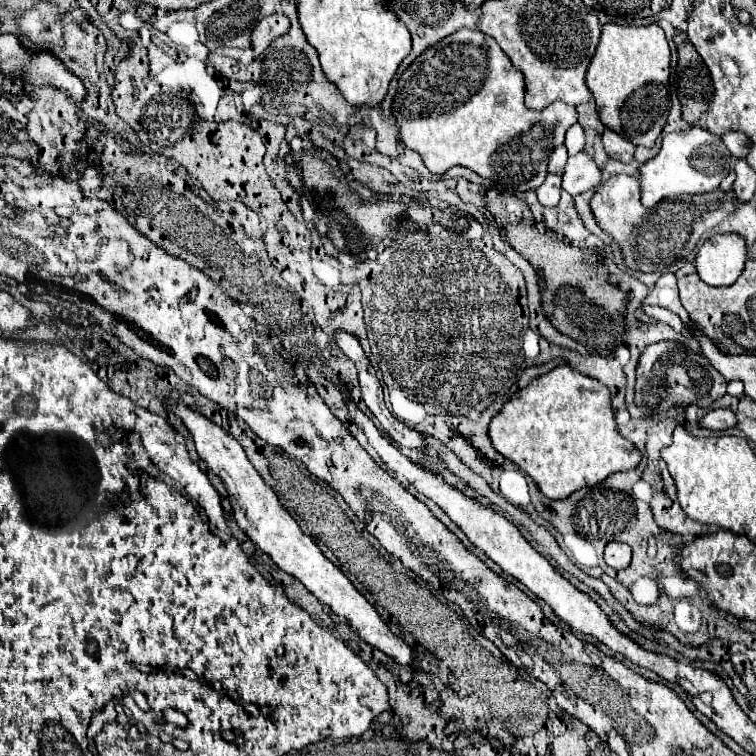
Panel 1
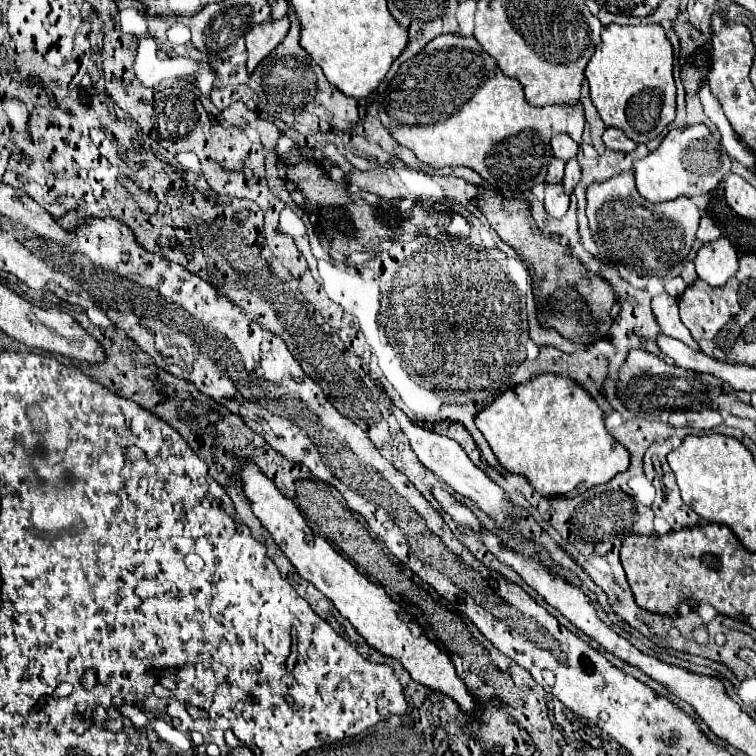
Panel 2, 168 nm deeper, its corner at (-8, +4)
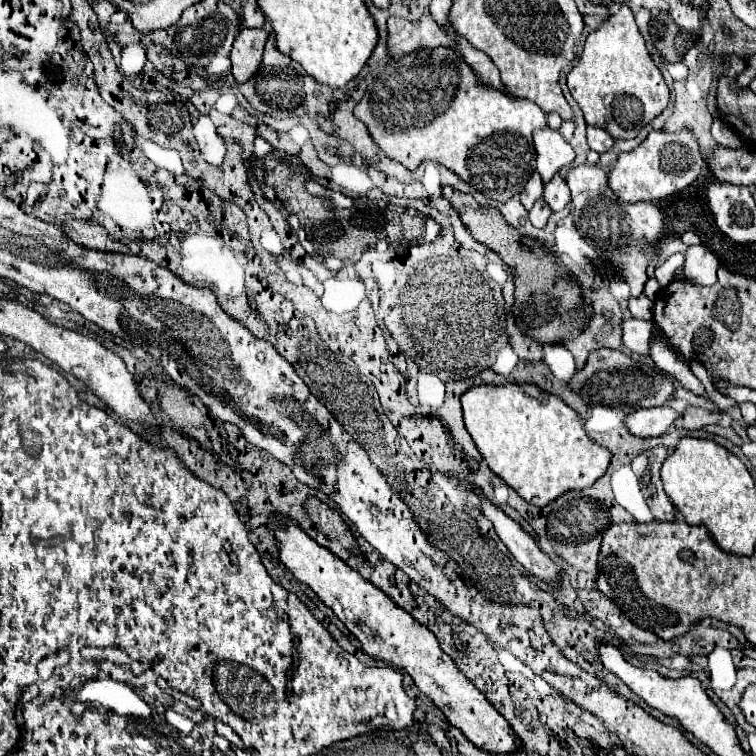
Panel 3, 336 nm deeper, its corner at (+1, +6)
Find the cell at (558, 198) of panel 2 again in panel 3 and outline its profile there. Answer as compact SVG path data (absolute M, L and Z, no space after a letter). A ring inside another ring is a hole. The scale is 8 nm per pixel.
M538 200L534 204L534 208L530 210L530 222L536 226L536 228L544 228L548 218L550 218L552 212L548 212L548 206L544 204L544 200Z

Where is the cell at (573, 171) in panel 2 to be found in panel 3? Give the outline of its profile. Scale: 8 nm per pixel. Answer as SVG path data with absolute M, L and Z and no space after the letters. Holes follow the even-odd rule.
M556 174L546 186L544 186L544 202L550 206L552 212L558 212L562 210L568 200L570 200L570 192L568 192L568 186L564 184L564 180L560 178L560 174Z

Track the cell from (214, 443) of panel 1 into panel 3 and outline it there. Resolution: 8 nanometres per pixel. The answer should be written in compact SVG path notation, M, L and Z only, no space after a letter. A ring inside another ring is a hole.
M288 520L288 528L276 526L274 532L276 540L280 542L280 560L286 564L286 568L300 582L308 584L328 608L332 608L332 612L360 640L366 654L404 668L412 676L414 684L444 712L448 722L458 728L474 746L490 754L510 754L520 750L504 716L496 712L486 696L456 668L454 660L442 652L436 636L426 626L398 608L382 590L364 580L330 550L316 544L292 520Z

